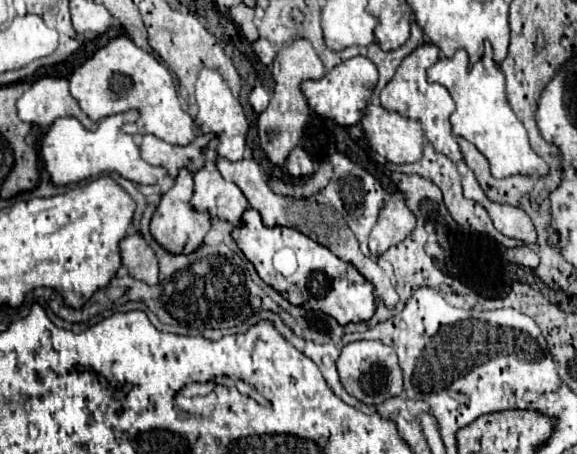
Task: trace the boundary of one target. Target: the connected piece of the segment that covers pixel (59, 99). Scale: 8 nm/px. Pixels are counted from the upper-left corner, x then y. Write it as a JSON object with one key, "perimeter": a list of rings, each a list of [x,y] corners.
{"perimeter":[[[42,77],[38,79],[20,99],[18,113],[22,121],[48,127],[58,117],[76,117],[86,129],[96,129],[94,123],[70,95],[68,79],[62,77]]]}

